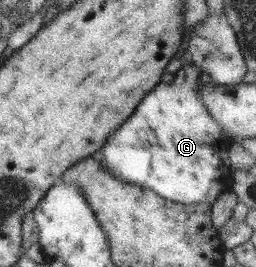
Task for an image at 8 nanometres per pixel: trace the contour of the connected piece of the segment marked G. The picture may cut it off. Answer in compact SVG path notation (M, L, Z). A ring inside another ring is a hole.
M193 63L181 65L170 85L158 82L140 101L129 120L108 137L94 157L110 176L120 182L152 190L160 197L184 205L192 203L212 205L220 193L230 189L232 169L228 151L229 146L237 141L237 138L230 138L221 131L197 97L197 90L202 86L200 73L201 70Z

